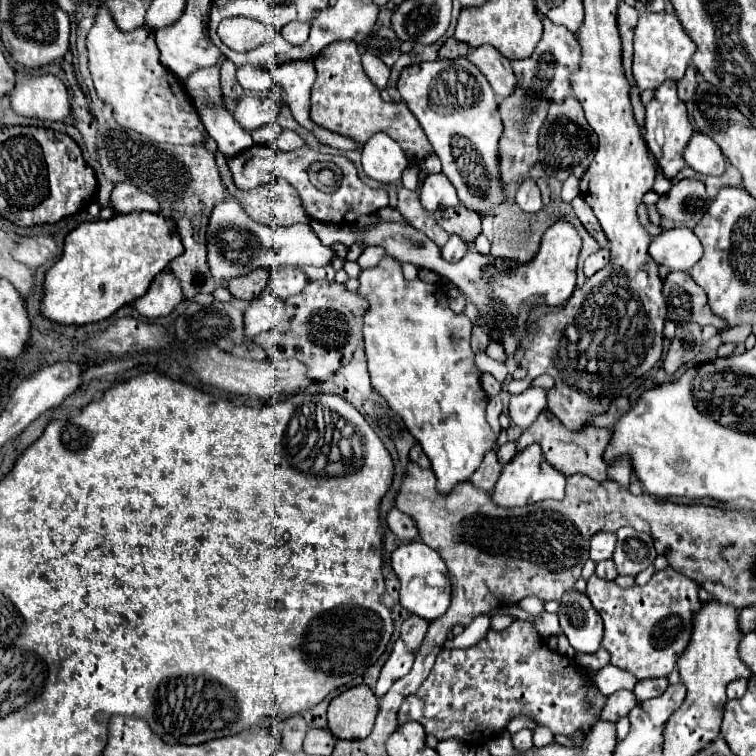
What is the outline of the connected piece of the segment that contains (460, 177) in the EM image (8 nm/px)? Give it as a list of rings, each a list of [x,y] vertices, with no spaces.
[[[467,57],[437,59],[403,69],[397,89],[403,101],[407,103],[409,111],[417,117],[433,151],[439,155],[443,163],[443,175],[455,185],[459,201],[465,207],[471,207],[471,211],[477,211],[481,217],[491,215],[497,205],[507,201],[507,193],[501,185],[501,171],[499,171],[499,137],[503,133],[503,123],[499,117],[497,95],[489,87],[485,75]]]

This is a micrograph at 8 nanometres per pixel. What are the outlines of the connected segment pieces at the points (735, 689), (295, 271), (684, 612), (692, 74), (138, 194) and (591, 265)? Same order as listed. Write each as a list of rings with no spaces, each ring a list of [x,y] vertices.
[[[737,679],[737,681],[731,681],[727,685],[727,697],[729,699],[739,699],[739,697],[743,697],[745,691],[747,691],[747,679]]]
[[[283,267],[281,271],[277,269],[271,273],[269,291],[273,291],[281,299],[287,299],[287,297],[301,293],[307,283],[309,283],[309,279],[305,277],[305,273],[299,267]]]
[[[673,569],[657,571],[647,585],[629,589],[593,575],[587,581],[587,595],[605,621],[601,647],[609,651],[611,665],[633,673],[637,679],[667,677],[673,671],[679,653],[689,643],[691,613],[701,607],[697,583],[681,577]]]
[[[689,65],[687,67],[687,71],[685,71],[685,75],[677,81],[677,93],[679,93],[679,97],[681,97],[681,101],[691,101],[693,99],[693,95],[695,95],[695,89],[697,89],[697,69],[693,67],[693,65]]]
[[[119,183],[115,185],[111,193],[111,205],[115,207],[117,213],[133,213],[133,211],[153,211],[157,213],[161,207],[161,201],[133,183]]]
[[[599,249],[597,253],[593,253],[593,255],[585,261],[585,275],[591,277],[591,275],[595,275],[599,269],[603,269],[605,265],[609,265],[609,251],[607,251],[607,249]]]

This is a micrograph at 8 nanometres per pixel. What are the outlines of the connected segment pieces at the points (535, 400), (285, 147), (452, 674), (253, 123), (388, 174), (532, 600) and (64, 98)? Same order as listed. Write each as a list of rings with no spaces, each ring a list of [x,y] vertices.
[[[529,387],[525,393],[511,397],[509,417],[515,425],[527,429],[543,409],[547,409],[547,389]]]
[[[281,131],[281,135],[279,135],[279,139],[277,139],[275,145],[277,145],[281,151],[293,151],[293,149],[303,147],[305,141],[303,141],[297,133],[293,133],[293,131]]]
[[[513,621],[513,625],[505,631],[489,629],[479,643],[467,649],[443,649],[437,655],[429,677],[415,693],[405,697],[399,709],[399,723],[417,721],[423,725],[425,733],[435,735],[439,741],[461,739],[467,743],[479,741],[479,745],[485,745],[489,735],[493,731],[503,731],[515,715],[529,715],[535,725],[545,725],[553,733],[575,737],[579,731],[585,735],[589,733],[593,723],[601,717],[605,699],[607,697],[599,693],[589,677],[581,673],[581,667],[575,659],[551,651],[547,641],[537,635],[531,623]]]
[[[273,81],[273,87],[265,97],[243,97],[235,109],[233,117],[245,131],[253,131],[257,127],[263,127],[273,121],[273,109],[279,111],[285,105],[285,93],[279,81]]]
[[[385,133],[373,135],[363,145],[361,163],[363,163],[365,175],[369,175],[371,179],[375,179],[379,183],[385,183],[385,185],[391,185],[391,183],[399,181],[401,175],[403,175],[403,169],[407,167],[405,153]]]
[[[529,595],[529,597],[525,597],[523,601],[519,601],[517,603],[519,607],[523,607],[527,613],[531,613],[531,615],[541,615],[543,613],[543,605],[541,605],[541,599],[539,597],[533,597],[533,595]]]
[[[55,75],[17,79],[9,99],[13,111],[23,117],[59,123],[65,123],[71,117],[69,93]]]

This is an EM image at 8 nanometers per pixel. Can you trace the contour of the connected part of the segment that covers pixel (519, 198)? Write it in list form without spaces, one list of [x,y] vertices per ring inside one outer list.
[[[529,177],[529,179],[523,179],[523,181],[519,183],[515,201],[517,201],[517,205],[519,205],[523,211],[527,211],[527,213],[537,213],[537,211],[543,207],[543,203],[541,203],[541,191],[539,191],[535,179]]]

